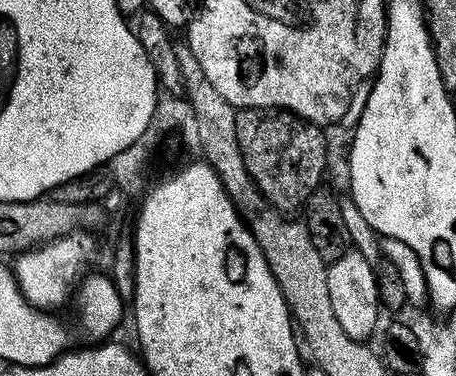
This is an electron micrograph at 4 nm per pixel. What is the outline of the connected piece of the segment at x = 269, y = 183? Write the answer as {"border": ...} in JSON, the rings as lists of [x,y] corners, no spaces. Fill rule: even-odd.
{"border":[[[237,109],[236,130],[246,171],[250,171],[258,191],[282,214],[303,210],[308,196],[321,188],[320,176],[322,179],[326,173],[328,151],[323,128],[283,111]]]}

